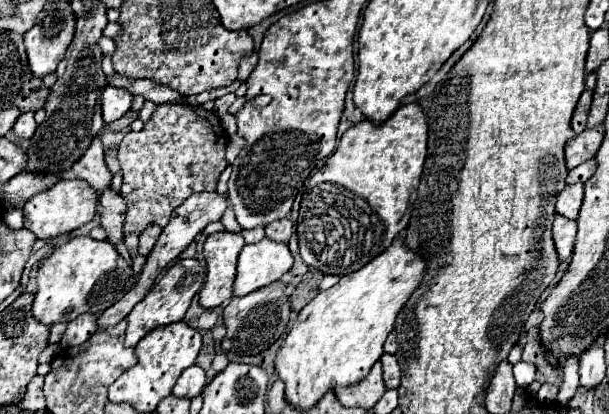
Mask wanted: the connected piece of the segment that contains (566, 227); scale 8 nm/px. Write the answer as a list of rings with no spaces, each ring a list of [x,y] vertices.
[[[556,215],[554,225],[552,225],[552,237],[554,237],[558,259],[560,259],[560,263],[564,263],[572,255],[572,249],[574,249],[576,221],[570,221],[562,215]]]

